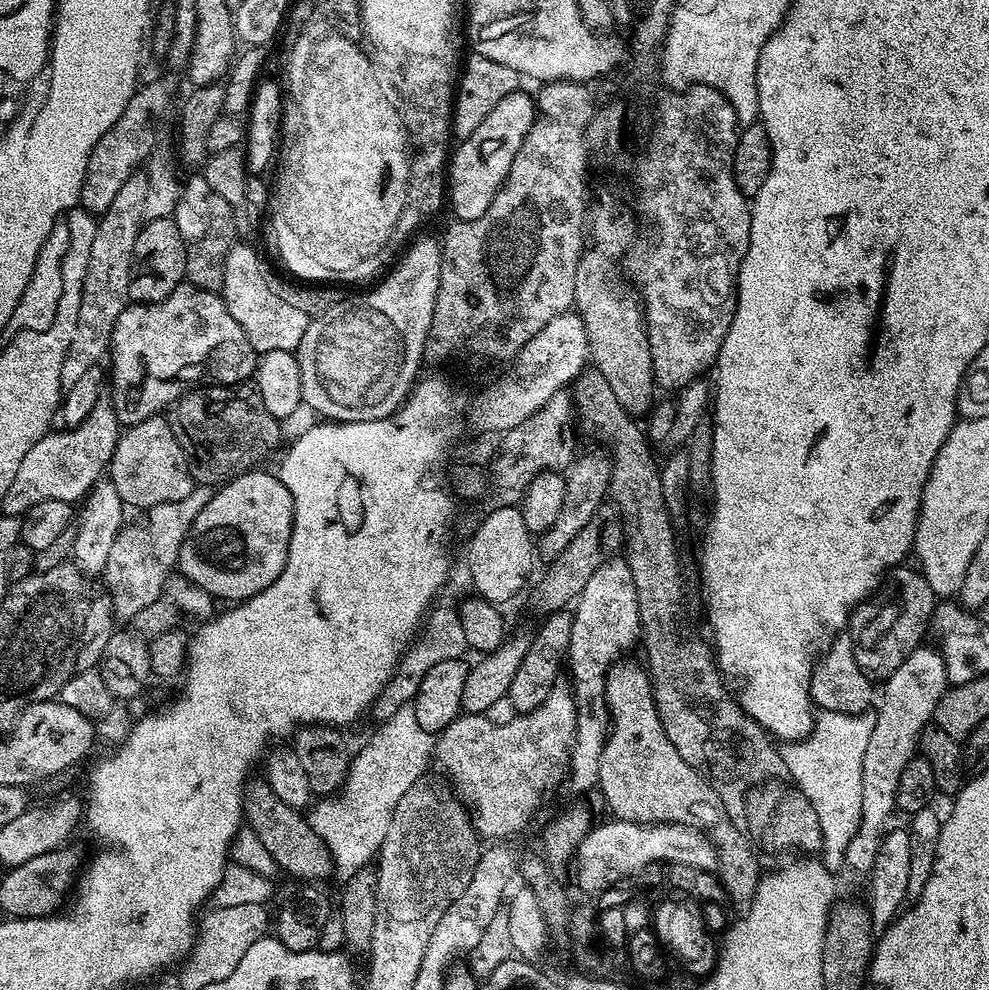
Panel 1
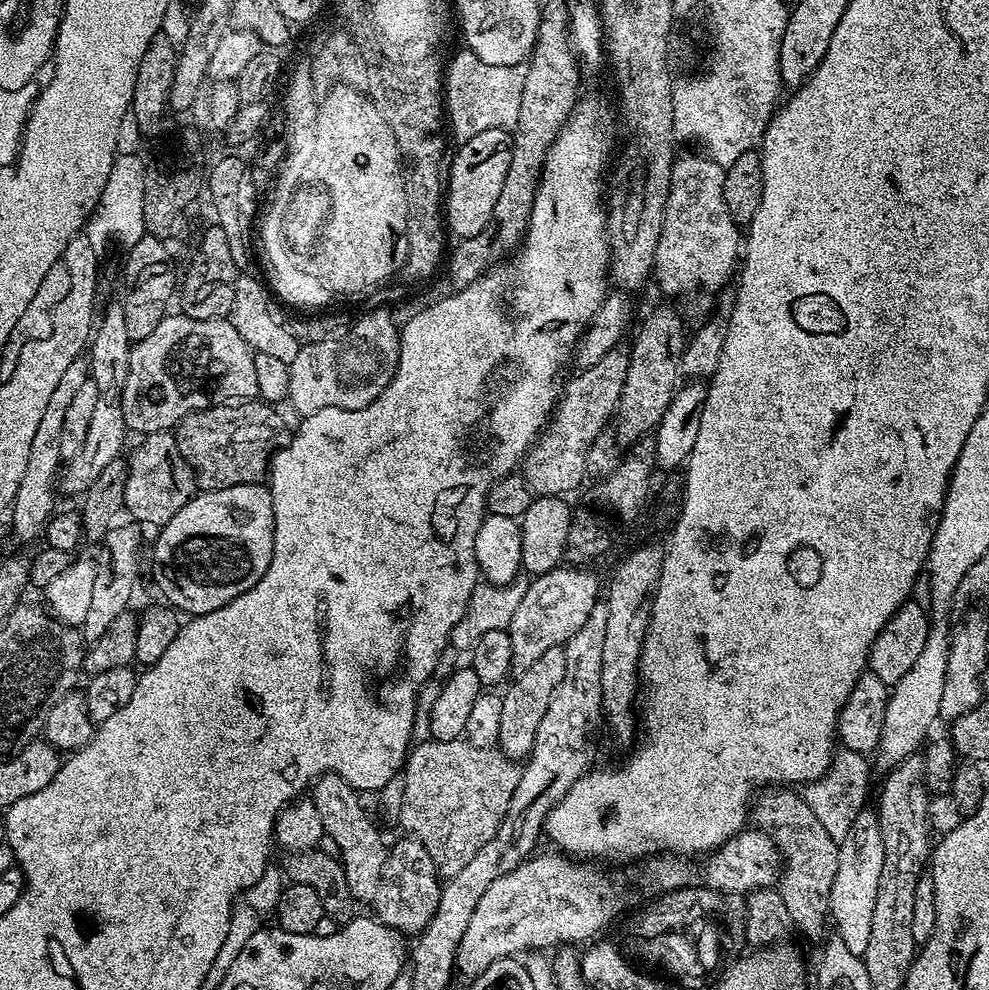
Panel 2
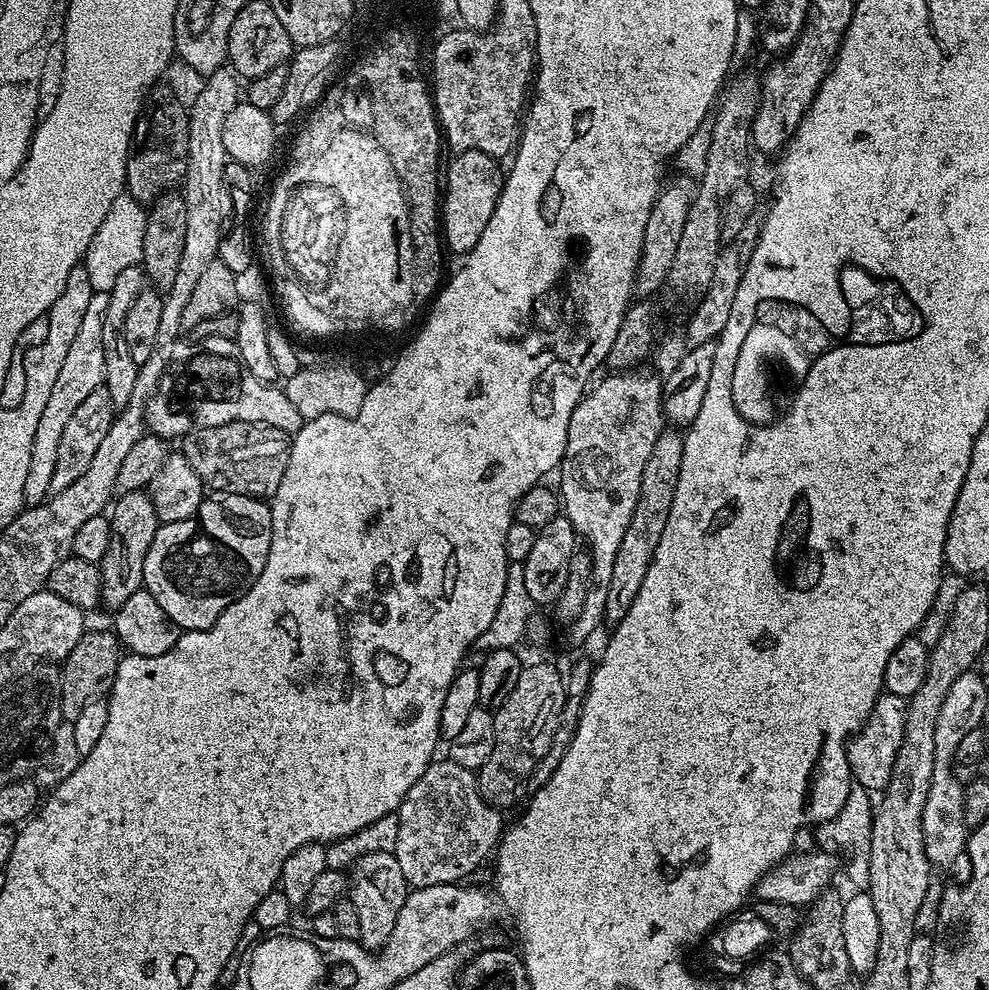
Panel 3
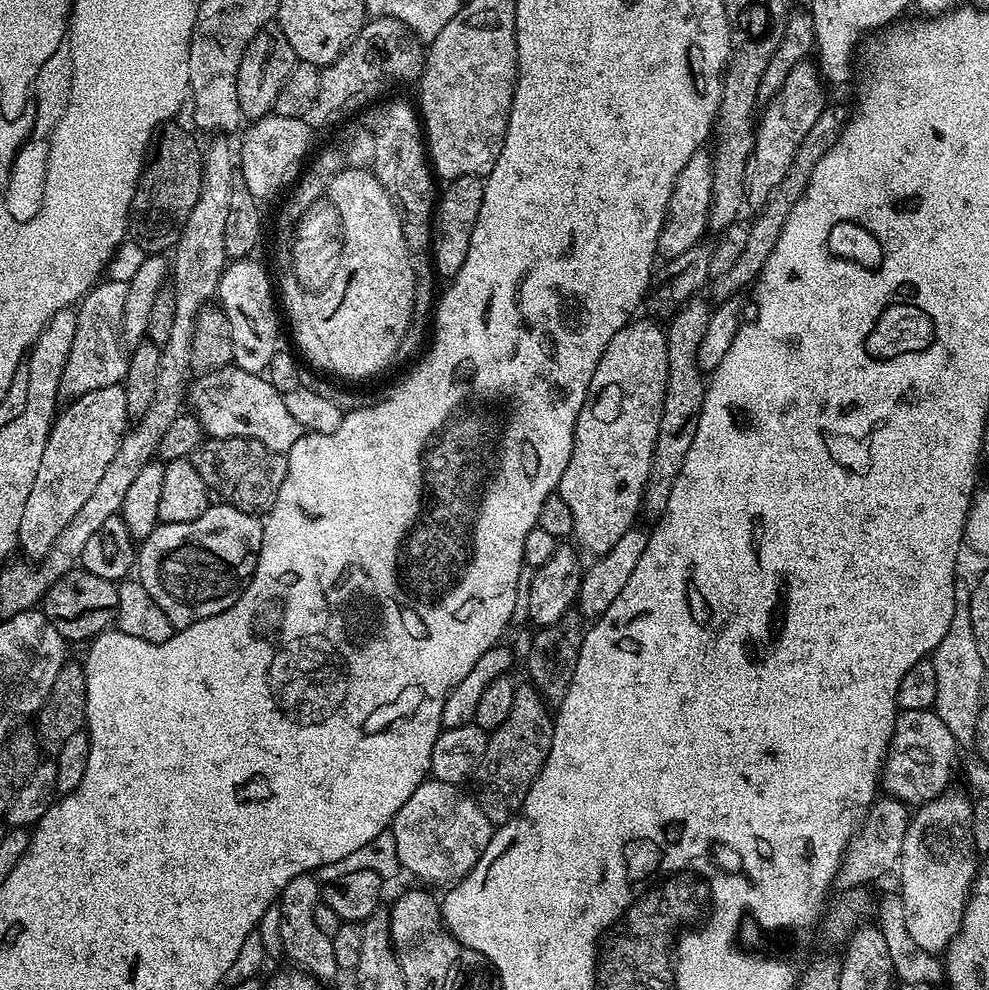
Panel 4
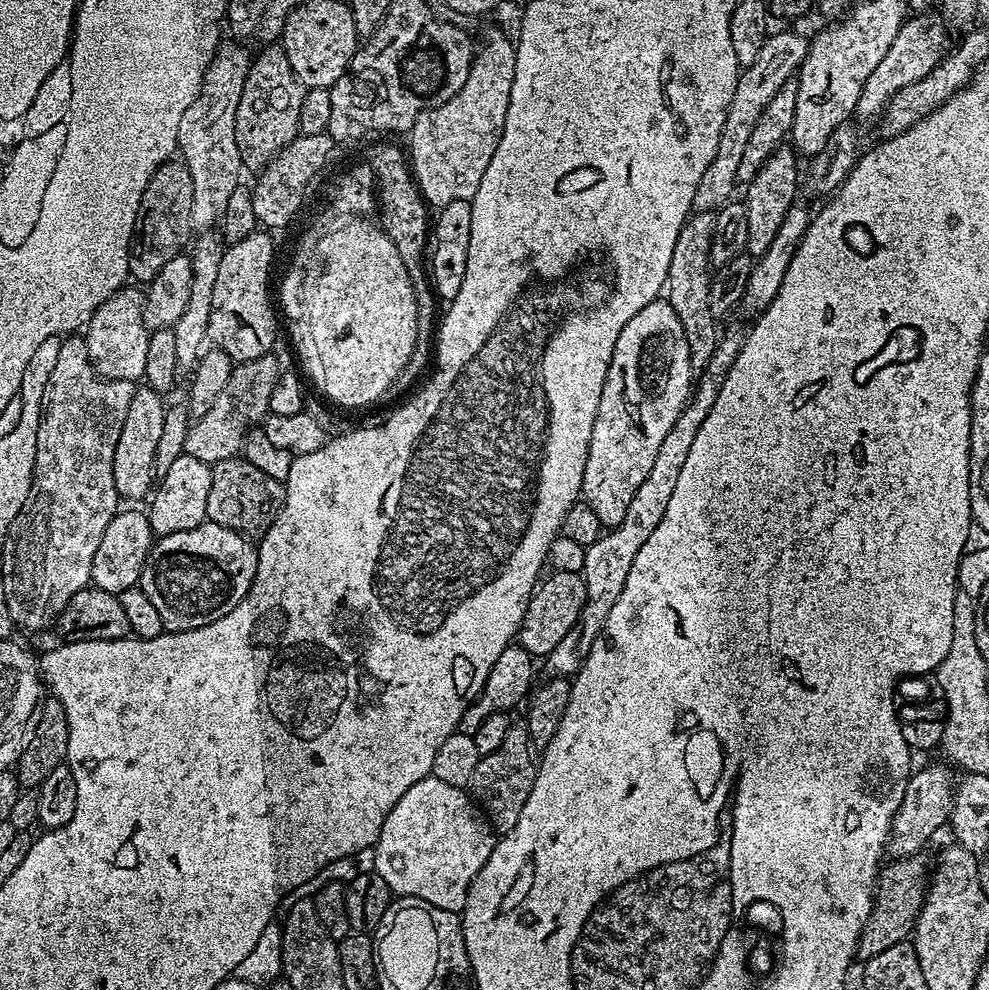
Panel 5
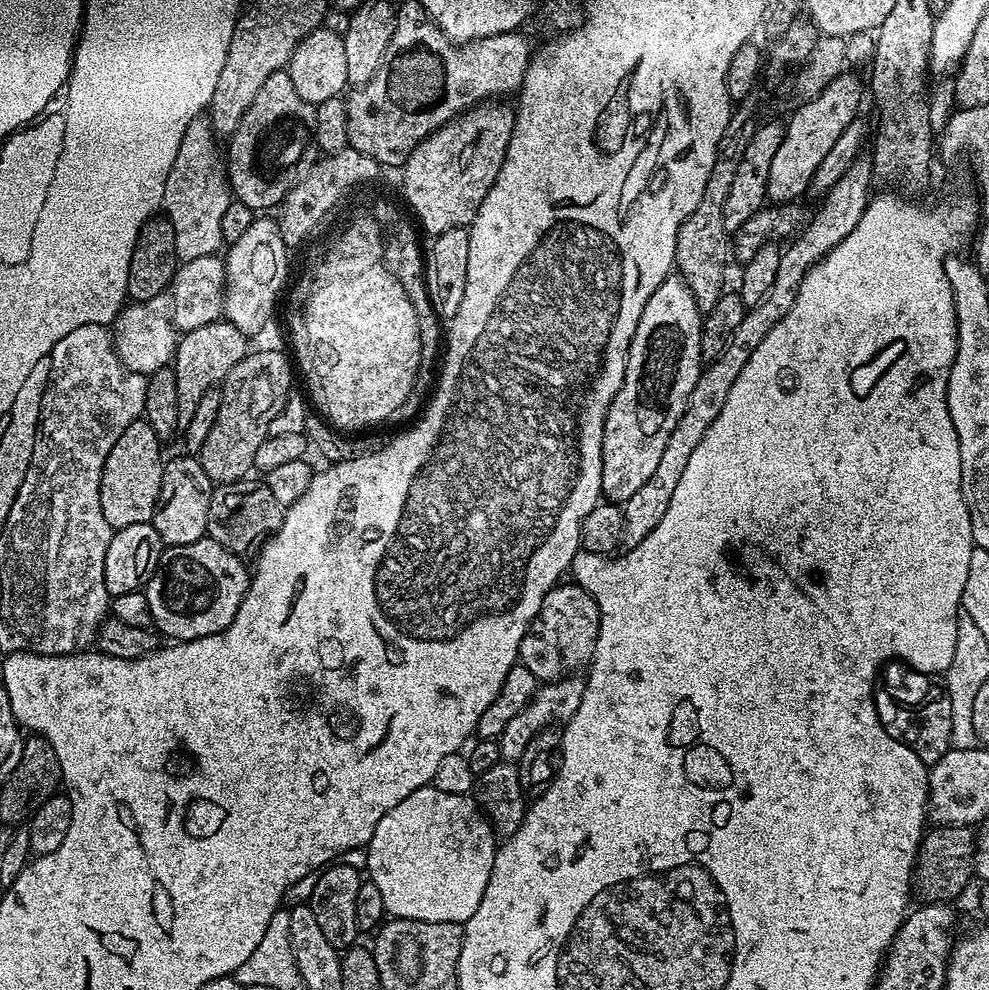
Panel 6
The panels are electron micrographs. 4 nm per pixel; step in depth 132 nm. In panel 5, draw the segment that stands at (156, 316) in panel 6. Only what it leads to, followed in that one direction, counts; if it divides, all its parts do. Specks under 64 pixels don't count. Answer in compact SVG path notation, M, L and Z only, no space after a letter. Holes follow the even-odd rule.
M125 286L104 302L89 318L83 333L92 368L105 380L139 381L146 370L146 348L150 329L142 318L141 289Z

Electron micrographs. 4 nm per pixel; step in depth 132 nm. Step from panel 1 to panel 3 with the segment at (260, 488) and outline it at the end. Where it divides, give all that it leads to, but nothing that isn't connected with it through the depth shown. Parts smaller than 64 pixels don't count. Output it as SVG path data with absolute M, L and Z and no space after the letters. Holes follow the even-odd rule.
M238 494L206 498L190 518L161 524L156 531L150 550L146 550L143 587L154 594L158 606L162 606L162 610L166 610L166 614L170 614L184 632L206 630L220 617L222 610L226 610L226 606L242 598L242 594L246 594L246 590L250 590L252 583L260 577L270 554L271 541L272 510L263 499Z

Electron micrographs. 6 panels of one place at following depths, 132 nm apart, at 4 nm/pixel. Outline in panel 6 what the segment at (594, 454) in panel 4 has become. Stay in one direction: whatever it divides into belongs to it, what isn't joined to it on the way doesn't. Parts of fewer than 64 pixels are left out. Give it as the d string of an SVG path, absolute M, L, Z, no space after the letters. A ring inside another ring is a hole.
M673 274L650 294L638 330L630 342L626 370L618 394L610 402L602 434L603 499L623 506L654 474L670 430L682 418L702 371L700 325L702 313L690 286Z

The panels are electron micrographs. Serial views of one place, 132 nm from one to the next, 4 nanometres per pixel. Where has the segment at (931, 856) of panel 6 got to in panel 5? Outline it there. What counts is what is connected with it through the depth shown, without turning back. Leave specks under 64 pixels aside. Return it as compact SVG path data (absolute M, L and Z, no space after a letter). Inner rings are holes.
M927 855L892 858L876 875L876 890L872 894L872 909L856 947L856 960L863 962L882 954L889 946L905 943L913 935L916 919L928 894L930 860Z

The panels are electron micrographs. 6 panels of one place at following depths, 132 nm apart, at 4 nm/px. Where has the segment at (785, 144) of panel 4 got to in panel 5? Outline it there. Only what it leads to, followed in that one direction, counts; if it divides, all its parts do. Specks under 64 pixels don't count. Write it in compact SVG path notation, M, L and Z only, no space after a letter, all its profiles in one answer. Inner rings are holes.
M791 147L777 148L774 154L770 154L770 158L766 158L762 170L758 170L758 174L746 186L745 192L748 193L742 197L748 231L746 252L753 258L766 254L770 242L774 242L779 228L782 227L782 218L786 218L790 206L797 203L796 183L801 183L802 172L801 169L800 172L796 169L796 160L798 161L797 153Z

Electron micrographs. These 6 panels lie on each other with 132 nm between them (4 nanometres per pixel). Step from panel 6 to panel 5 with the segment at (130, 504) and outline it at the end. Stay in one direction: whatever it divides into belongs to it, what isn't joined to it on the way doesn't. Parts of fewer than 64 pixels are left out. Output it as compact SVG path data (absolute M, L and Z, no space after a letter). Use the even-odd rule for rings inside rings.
M147 386L137 387L134 398L130 398L130 410L126 422L122 422L122 434L118 434L118 446L114 446L114 486L117 497L140 500L149 495L148 479L153 479L154 453L160 441L166 409L165 397Z

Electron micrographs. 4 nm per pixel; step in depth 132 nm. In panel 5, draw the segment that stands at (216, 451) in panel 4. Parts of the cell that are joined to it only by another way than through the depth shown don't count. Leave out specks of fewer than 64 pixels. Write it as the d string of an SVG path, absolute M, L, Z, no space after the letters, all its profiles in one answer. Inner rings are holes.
M246 458L218 461L211 469L210 498L206 498L208 520L249 538L263 537L284 505L285 485L258 470L258 466Z

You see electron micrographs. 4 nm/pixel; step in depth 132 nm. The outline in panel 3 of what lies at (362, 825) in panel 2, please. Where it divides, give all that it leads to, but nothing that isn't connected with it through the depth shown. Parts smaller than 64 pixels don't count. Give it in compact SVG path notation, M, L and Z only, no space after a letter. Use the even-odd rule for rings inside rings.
M391 851L368 852L365 856L355 857L350 868L350 899L354 902L354 910L358 910L359 943L369 950L384 947L390 934L394 934L394 922L398 922L398 914L409 891L409 884L398 866L398 859Z

